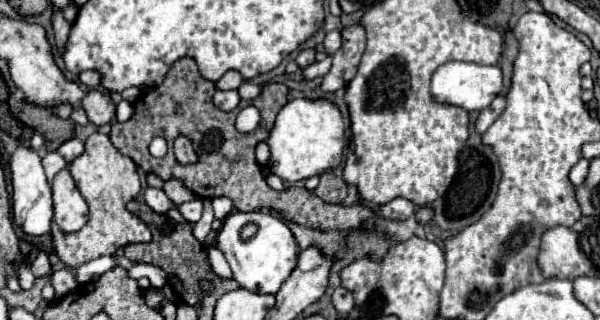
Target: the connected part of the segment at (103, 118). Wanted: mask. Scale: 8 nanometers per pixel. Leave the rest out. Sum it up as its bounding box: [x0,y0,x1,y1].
[81,90,115,126]

